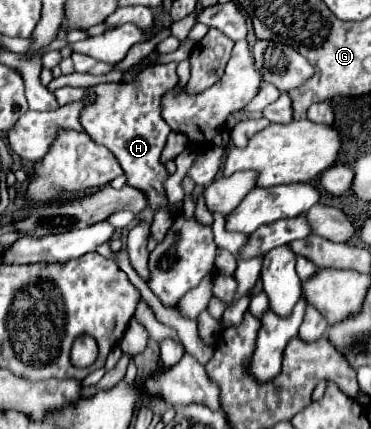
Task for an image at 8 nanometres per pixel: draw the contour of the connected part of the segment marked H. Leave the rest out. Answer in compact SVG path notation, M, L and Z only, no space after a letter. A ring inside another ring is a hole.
M177 63L153 65L153 67L143 69L133 81L99 83L93 87L61 87L53 93L59 105L83 101L87 95L93 95L93 101L89 101L83 107L83 129L97 145L107 147L117 157L117 161L121 163L121 169L125 171L127 183L131 187L153 193L147 197L149 197L149 207L159 209L151 225L151 233L157 241L163 239L165 231L173 223L171 213L165 211L167 201L165 201L165 191L163 191L163 181L169 175L159 161L161 151L165 147L165 139L169 135L169 125L161 119L159 103L161 103L161 97L179 81L175 67Z

